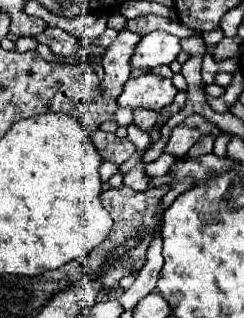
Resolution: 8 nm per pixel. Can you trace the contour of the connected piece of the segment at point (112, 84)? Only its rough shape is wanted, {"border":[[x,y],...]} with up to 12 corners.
{"border":[[123,29],[101,59],[103,97],[117,99],[141,35]]}

